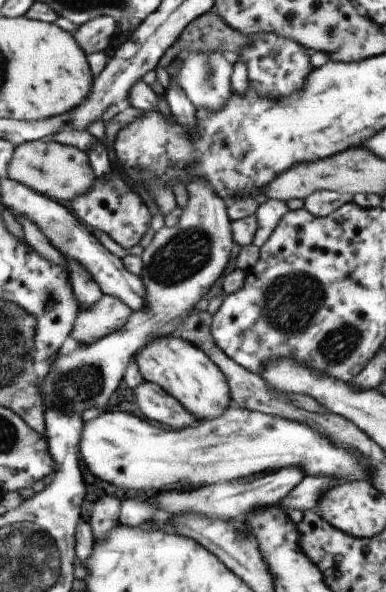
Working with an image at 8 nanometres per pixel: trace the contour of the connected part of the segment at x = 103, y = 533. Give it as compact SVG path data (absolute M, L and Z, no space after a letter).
M111 496L93 502L90 524L96 540L105 540L120 525L122 502Z

